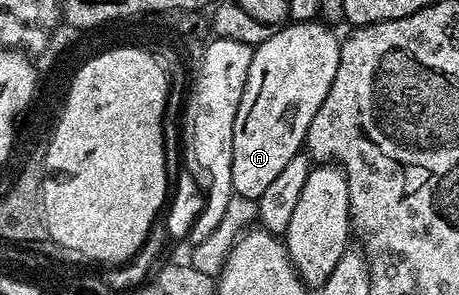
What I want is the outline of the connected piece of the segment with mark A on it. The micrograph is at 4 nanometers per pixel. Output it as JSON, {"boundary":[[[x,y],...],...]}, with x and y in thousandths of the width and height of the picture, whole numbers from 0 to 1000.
{"boundary":[[[697,64],[647,71],[621,85],[551,163],[536,308],[527,308],[527,349],[519,349],[519,390],[510,403],[510,566],[501,566],[501,593],[512,664],[564,681],[571,647],[588,634],[590,614],[623,569],[623,553],[664,502],[675,417],[684,390],[693,390],[693,363],[702,363],[719,281],[728,281],[728,241],[736,241],[743,129],[732,125],[723,98],[730,95]]]}

